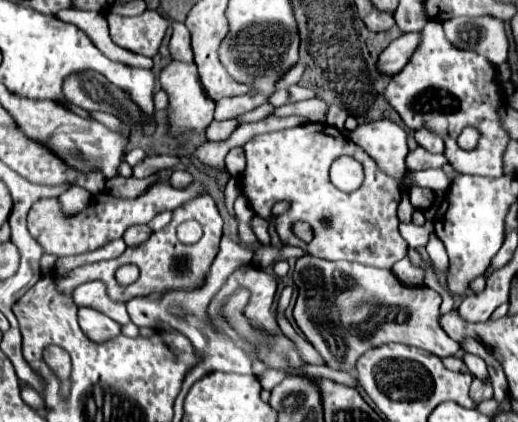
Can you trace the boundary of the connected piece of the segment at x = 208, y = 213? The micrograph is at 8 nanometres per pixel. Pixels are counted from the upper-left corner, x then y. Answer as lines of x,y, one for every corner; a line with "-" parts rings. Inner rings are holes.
202,193
196,199
190,199
188,203
184,203
182,207
176,207
172,211
172,221
164,229
152,233
144,243
140,243
136,247
128,247
118,259
100,261
92,263
92,265
82,265
82,267
76,267
74,271
70,271
68,285
74,289
74,287
78,287
78,285
82,285
86,281
94,281
94,279
104,281
106,287
108,287
110,299
118,301
118,303
128,303
134,297
146,297
146,295
162,293
162,291
194,291
194,289
202,287
204,281
206,281
210,265
212,265
212,261
214,261
214,257
218,253
220,237
222,237
222,217
220,217
220,213
216,209
214,199
208,193
-
188,219
196,219
204,229
202,239
198,243
194,243
194,245
184,245
176,237
176,227
182,221
188,221
-
124,263
134,263
140,269
138,281
128,285
128,287
118,285
118,281
114,279
116,269
120,265
124,265

